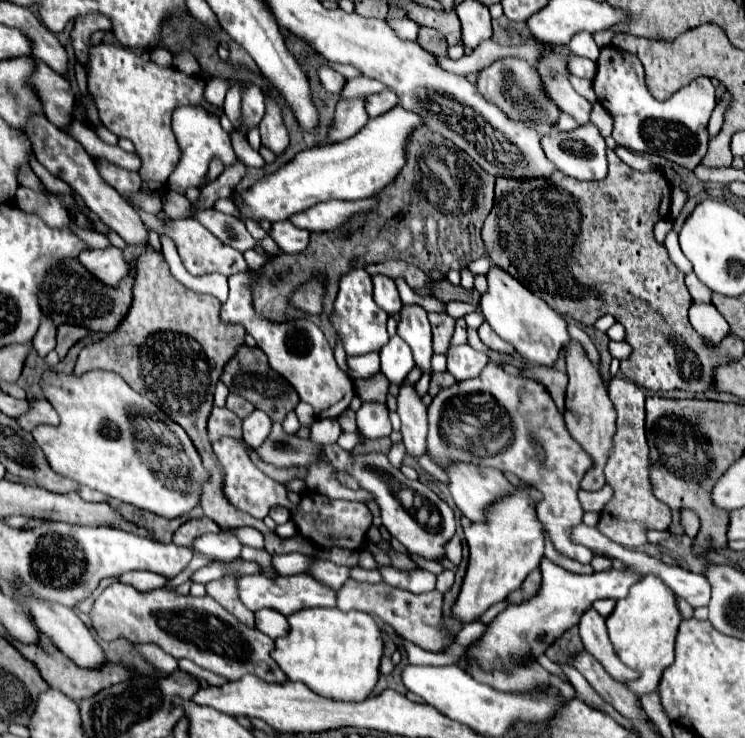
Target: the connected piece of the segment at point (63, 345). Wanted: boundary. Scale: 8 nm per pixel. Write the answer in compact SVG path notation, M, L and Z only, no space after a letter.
M71 324L59 326L59 330L57 330L57 348L55 348L59 358L65 358L67 352L71 350L71 346L75 342L79 342L81 338L85 338L87 334L89 332L85 328L81 328L81 326L71 326Z

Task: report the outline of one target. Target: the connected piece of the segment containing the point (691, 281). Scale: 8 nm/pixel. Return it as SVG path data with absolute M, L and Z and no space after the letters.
M689 272L685 276L685 284L687 284L695 302L711 302L711 290L705 284L701 284L701 280L693 272Z

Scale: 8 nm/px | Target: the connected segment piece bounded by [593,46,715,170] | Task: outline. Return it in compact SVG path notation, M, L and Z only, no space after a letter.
M605 46L605 48L601 48L593 88L595 88L595 94L599 98L599 104L615 120L613 138L619 146L623 146L627 150L633 150L633 152L649 152L649 154L663 156L669 162L675 162L675 164L679 164L683 168L689 168L689 170L693 170L703 160L703 156L707 152L707 122L709 122L711 112L715 108L715 88L713 88L709 78L695 78L691 84L677 90L671 98L659 102L647 90L645 72L643 72L643 64L639 62L639 58L633 56L631 52L621 52L619 48Z

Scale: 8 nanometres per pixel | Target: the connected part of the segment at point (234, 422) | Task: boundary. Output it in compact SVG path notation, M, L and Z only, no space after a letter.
M213 408L209 416L209 440L215 442L223 436L229 438L241 438L241 418L227 408Z

